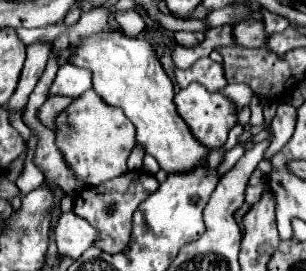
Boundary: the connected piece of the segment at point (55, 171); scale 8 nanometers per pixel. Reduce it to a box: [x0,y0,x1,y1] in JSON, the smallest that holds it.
[22,49,82,195]

